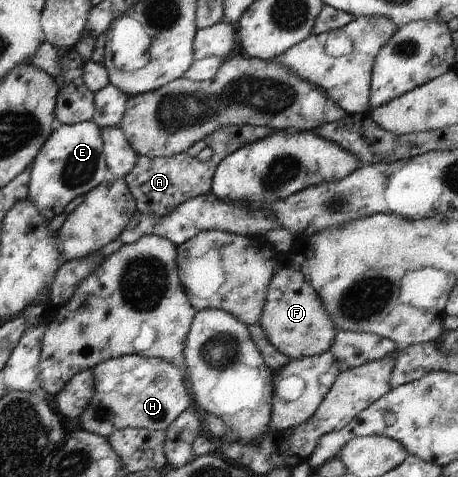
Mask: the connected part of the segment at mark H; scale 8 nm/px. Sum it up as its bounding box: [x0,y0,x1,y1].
[80,354,193,438]

